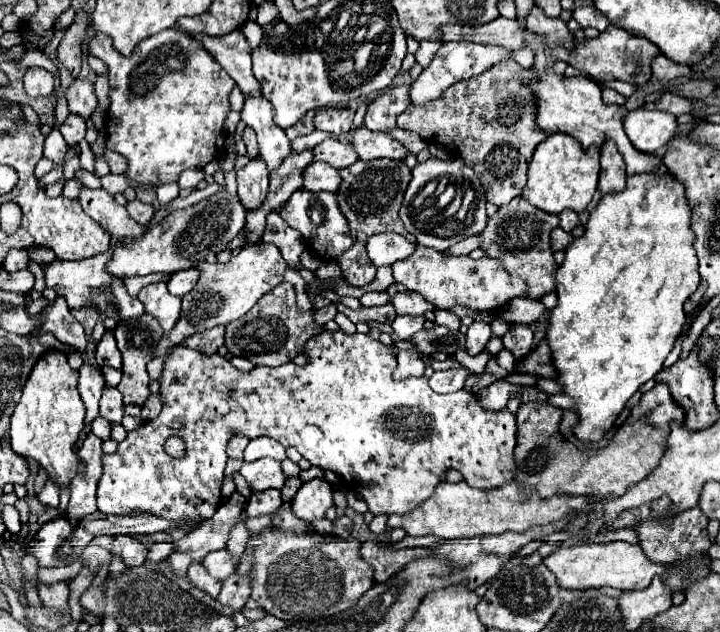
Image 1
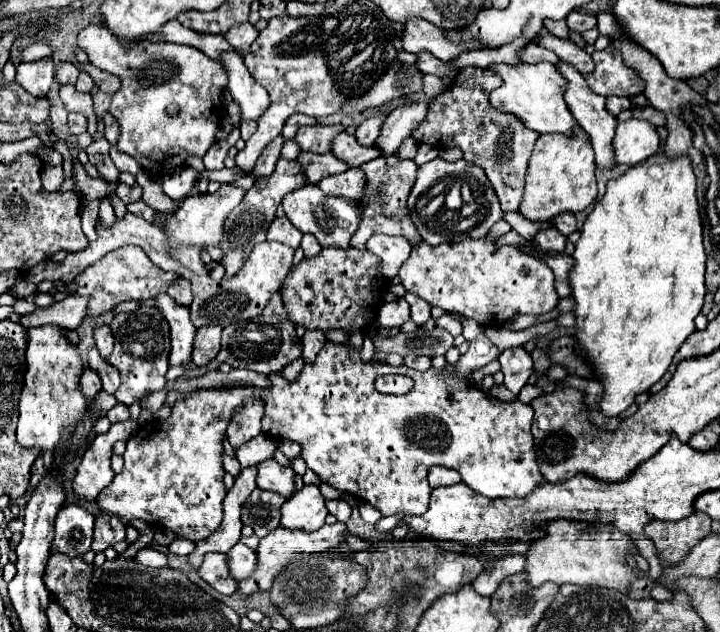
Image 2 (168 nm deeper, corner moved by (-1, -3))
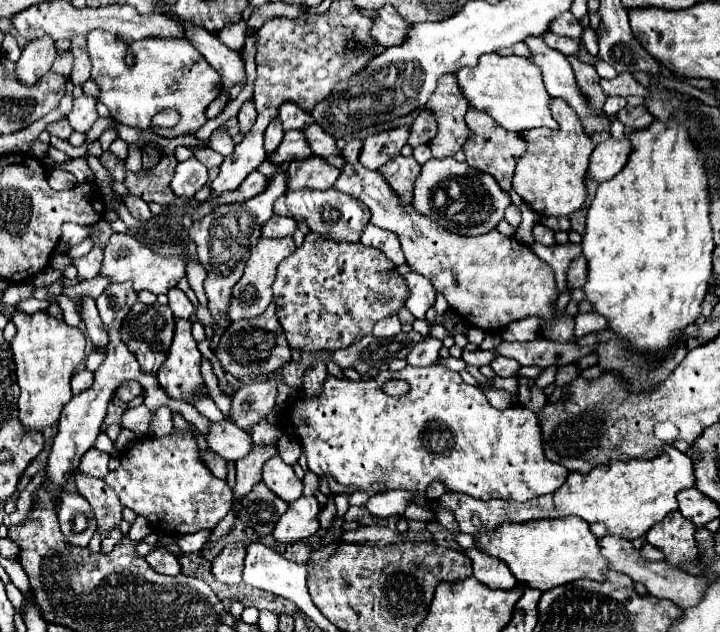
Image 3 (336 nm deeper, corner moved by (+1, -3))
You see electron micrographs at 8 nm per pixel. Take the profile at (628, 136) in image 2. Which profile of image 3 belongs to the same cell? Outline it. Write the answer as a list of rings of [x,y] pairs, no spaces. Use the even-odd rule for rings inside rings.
[[[609,137],[605,143],[599,143],[591,153],[589,177],[593,177],[599,183],[605,179],[611,179],[625,167],[631,153],[633,153],[633,147],[629,137],[623,137],[623,139]]]

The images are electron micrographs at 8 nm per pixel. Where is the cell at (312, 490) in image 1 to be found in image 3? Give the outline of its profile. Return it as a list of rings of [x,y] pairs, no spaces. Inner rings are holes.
[[[311,471],[303,477],[303,495],[289,503],[289,509],[281,519],[277,521],[277,527],[273,529],[273,537],[279,543],[295,543],[307,537],[313,537],[319,529],[319,503],[315,499],[315,491],[319,491],[319,477]]]

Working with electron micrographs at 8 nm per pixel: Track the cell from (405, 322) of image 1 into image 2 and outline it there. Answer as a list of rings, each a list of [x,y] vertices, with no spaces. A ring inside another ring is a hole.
[[[405,293],[405,301],[409,303],[409,307],[411,307],[411,319],[417,325],[423,325],[431,317],[431,305],[425,303],[421,297],[417,297],[413,293]]]

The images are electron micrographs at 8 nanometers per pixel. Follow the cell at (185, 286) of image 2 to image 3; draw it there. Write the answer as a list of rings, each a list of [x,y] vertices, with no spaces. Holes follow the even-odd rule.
[[[173,287],[167,293],[167,297],[169,297],[169,307],[171,307],[171,311],[173,311],[175,317],[183,317],[183,319],[191,317],[193,305],[191,305],[191,301],[187,299],[187,295],[179,287]]]

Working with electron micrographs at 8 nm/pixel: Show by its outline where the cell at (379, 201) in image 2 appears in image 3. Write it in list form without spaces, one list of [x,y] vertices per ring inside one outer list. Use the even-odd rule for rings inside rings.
[[[397,155],[395,159],[391,159],[383,167],[379,167],[379,173],[385,177],[385,181],[389,183],[389,187],[405,203],[411,203],[413,183],[415,183],[419,171],[421,171],[421,165],[413,157],[403,157],[403,155]]]

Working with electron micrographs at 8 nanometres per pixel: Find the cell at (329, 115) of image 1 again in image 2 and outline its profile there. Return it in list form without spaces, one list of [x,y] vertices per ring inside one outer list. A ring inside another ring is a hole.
[[[313,125],[313,127],[299,127],[295,141],[301,147],[301,151],[311,151],[311,153],[327,153],[331,151],[331,135],[341,133],[341,125]]]

